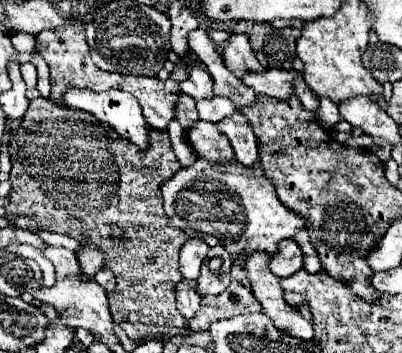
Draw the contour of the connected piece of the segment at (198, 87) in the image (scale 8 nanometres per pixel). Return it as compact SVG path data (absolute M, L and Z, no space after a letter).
M192 68L190 78L182 82L182 92L192 96L194 100L204 100L204 98L214 98L212 94L212 78L206 70L202 68Z

